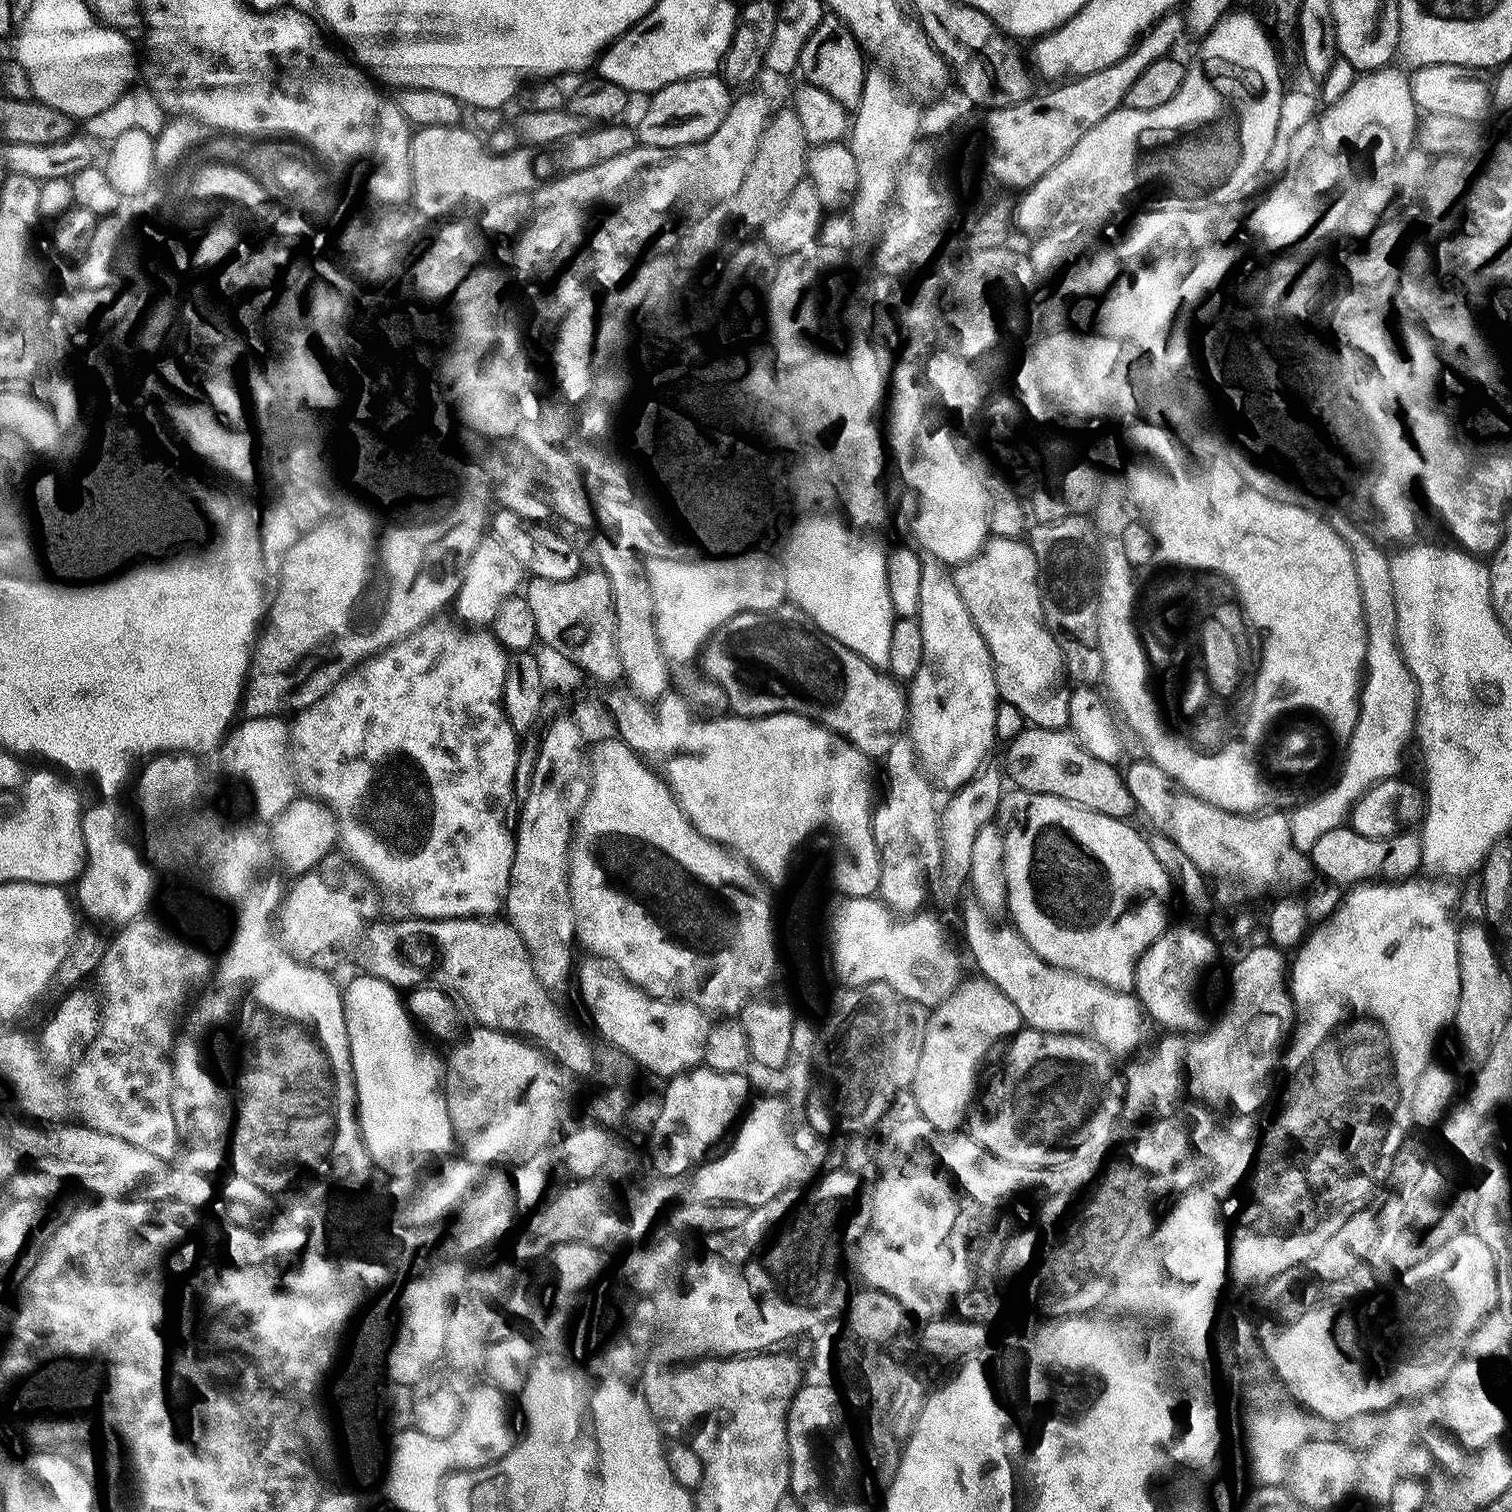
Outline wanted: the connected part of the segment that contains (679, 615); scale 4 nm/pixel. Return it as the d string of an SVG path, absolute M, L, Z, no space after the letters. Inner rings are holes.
M748 550L745 556L736 554L716 554L713 560L675 560L668 556L665 560L649 559L644 565L644 575L648 581L648 606L652 608L654 634L660 644L660 651L669 661L688 660L697 655L704 641L727 620L734 619L743 612L764 612L775 608L782 600L782 588L778 576L772 573L764 556L755 556Z

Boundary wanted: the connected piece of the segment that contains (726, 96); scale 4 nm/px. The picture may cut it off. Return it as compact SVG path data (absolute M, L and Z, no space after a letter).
M709 74L707 76L691 76L688 80L679 80L670 86L662 86L657 92L647 97L648 105L640 116L640 121L634 124L636 139L643 146L654 146L655 148L673 148L674 146L686 146L694 142L702 142L718 130L722 118L726 118L726 110L730 110L734 96L729 85L719 75Z

